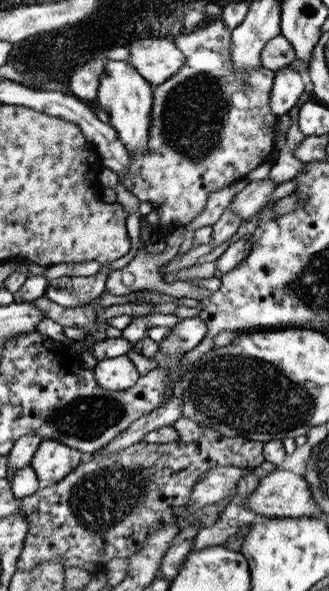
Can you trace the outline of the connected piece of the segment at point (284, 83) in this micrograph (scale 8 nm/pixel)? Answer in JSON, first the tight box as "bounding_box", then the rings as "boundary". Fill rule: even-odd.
{"bounding_box":[269,65,308,116],"boundary":[[[291,65],[274,72],[276,77],[274,77],[269,103],[272,113],[275,116],[282,116],[288,114],[298,103],[308,82],[305,75]]]}

